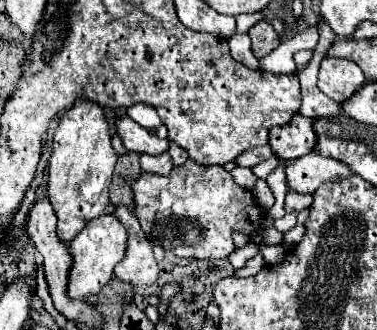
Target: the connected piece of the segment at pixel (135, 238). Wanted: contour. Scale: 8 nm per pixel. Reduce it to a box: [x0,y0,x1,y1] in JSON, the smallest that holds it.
[113,207,159,287]

